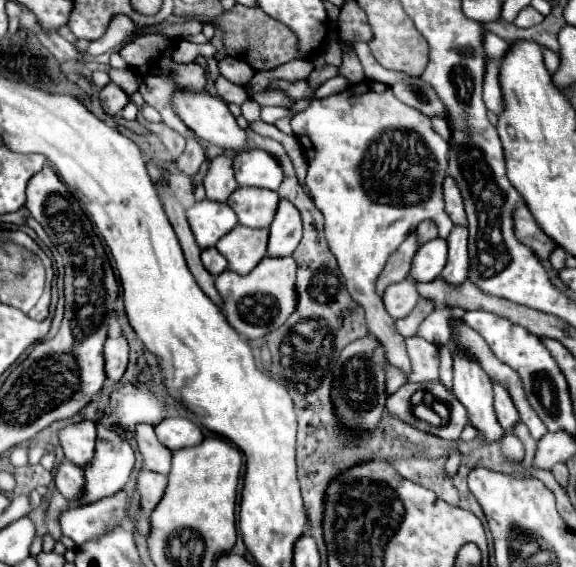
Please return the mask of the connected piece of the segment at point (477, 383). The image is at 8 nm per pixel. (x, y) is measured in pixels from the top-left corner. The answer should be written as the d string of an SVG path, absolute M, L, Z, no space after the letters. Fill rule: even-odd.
M451 336L449 338L447 348L451 350L451 356L453 356L453 394L467 408L469 422L485 436L485 440L489 440L489 442L499 440L505 434L505 430L501 428L501 424L495 418L495 410L493 410L493 390L491 390L489 376L483 372L481 364L459 344L457 336Z

